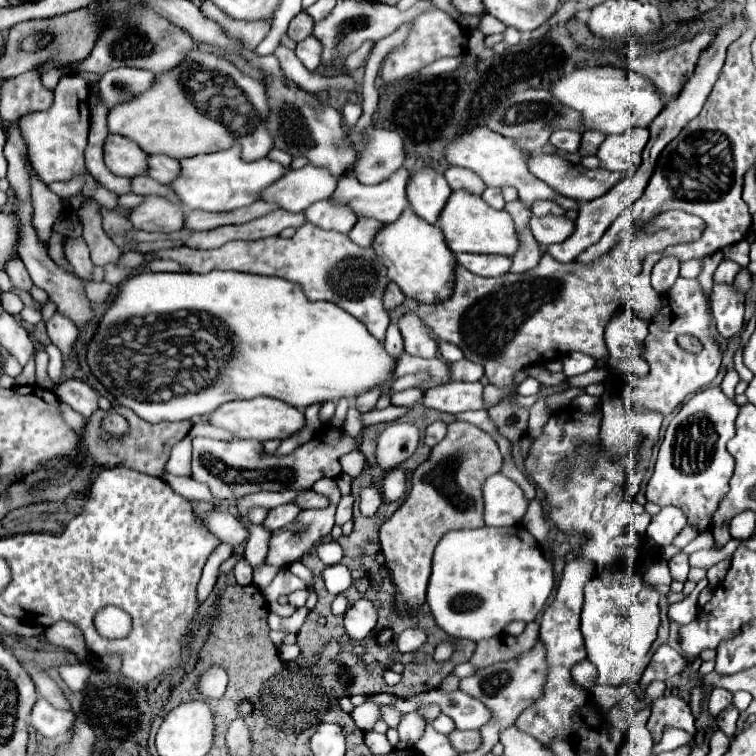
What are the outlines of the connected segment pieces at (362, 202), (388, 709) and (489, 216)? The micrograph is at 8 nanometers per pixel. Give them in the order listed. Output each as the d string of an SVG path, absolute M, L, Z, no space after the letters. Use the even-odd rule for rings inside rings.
M400 168L398 172L394 172L388 180L384 180L380 184L362 186L356 178L352 178L350 174L344 174L344 176L338 178L338 186L336 186L334 194L330 196L330 200L336 202L336 204L346 204L358 218L368 216L368 218L380 220L384 224L390 224L404 212L404 208L408 208L408 200L406 200L408 176L410 176L410 172L406 168Z
M382 706L382 720L390 728L396 728L396 724L400 724L400 716L404 716L404 714L398 712L394 706Z
M452 190L448 204L444 206L444 216L440 216L440 230L448 248L458 252L478 252L478 254L506 254L514 256L518 250L518 238L514 232L512 218L506 210L494 210L484 204L482 196L472 196L472 192Z

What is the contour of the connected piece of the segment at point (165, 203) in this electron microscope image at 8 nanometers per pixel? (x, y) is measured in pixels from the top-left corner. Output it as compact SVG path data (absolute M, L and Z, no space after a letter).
M146 196L140 206L130 210L130 222L136 230L176 232L184 224L184 206L180 202L170 202L168 198Z

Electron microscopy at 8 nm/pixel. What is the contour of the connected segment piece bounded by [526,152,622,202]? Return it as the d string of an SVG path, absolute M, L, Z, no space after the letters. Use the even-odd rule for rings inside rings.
M532 152L526 156L526 162L528 162L528 170L540 178L542 182L546 182L552 190L556 190L558 194L562 196L568 196L568 198L582 198L582 200L594 200L602 194L606 194L620 178L622 174L618 172L608 172L604 168L596 168L596 170L586 170L582 164L572 164L568 160L564 160L562 156L558 154L548 154L548 152Z

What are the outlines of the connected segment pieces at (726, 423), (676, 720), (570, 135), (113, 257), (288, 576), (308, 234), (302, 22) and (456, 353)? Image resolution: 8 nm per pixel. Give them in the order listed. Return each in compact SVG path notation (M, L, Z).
M706 388L694 394L666 428L654 474L646 486L646 500L658 506L678 506L686 512L690 524L696 522L700 528L708 528L734 472L734 460L726 450L726 442L734 436L736 416L738 406L720 388Z
M664 696L664 698L658 698L654 702L654 710L652 710L652 716L648 720L648 730L652 734L654 744L660 742L666 726L690 728L690 730L696 728L690 706L678 696L668 696L668 698Z
M556 130L550 136L550 144L562 152L578 152L580 132L573 130Z
M84 204L76 214L84 226L82 238L86 240L88 248L90 248L90 256L92 256L94 266L104 266L108 262L116 264L120 258L120 250L104 232L102 218L98 214L98 206L96 204Z
M286 568L286 570L282 570L282 572L262 590L262 594L264 594L264 598L266 598L268 604L274 604L280 596L288 596L288 594L292 594L294 590L300 590L300 588L308 588L308 584L306 584L304 580L296 578L296 576Z
M310 222L298 228L296 234L288 240L280 236L260 238L252 242L232 240L214 250L196 250L180 246L158 252L158 258L176 260L196 274L206 274L210 270L236 270L264 276L280 276L298 282L302 284L308 300L328 300L338 304L342 310L358 318L368 328L368 332L380 342L384 342L384 334L390 324L390 318L382 306L382 294L388 284L386 266L376 258L374 250L356 246L346 234L326 232Z
M304 12L296 14L296 16L290 20L290 26L288 26L288 36L290 36L290 40L302 42L304 38L308 38L308 36L312 34L312 26L314 26L314 20L312 20L308 14L304 14Z
M438 340L438 348L440 348L440 354L442 354L442 358L446 360L446 362L456 362L456 360L462 360L464 358L464 354L460 352L460 348L458 346L454 346L454 344L450 344L450 342L444 342L444 340Z

